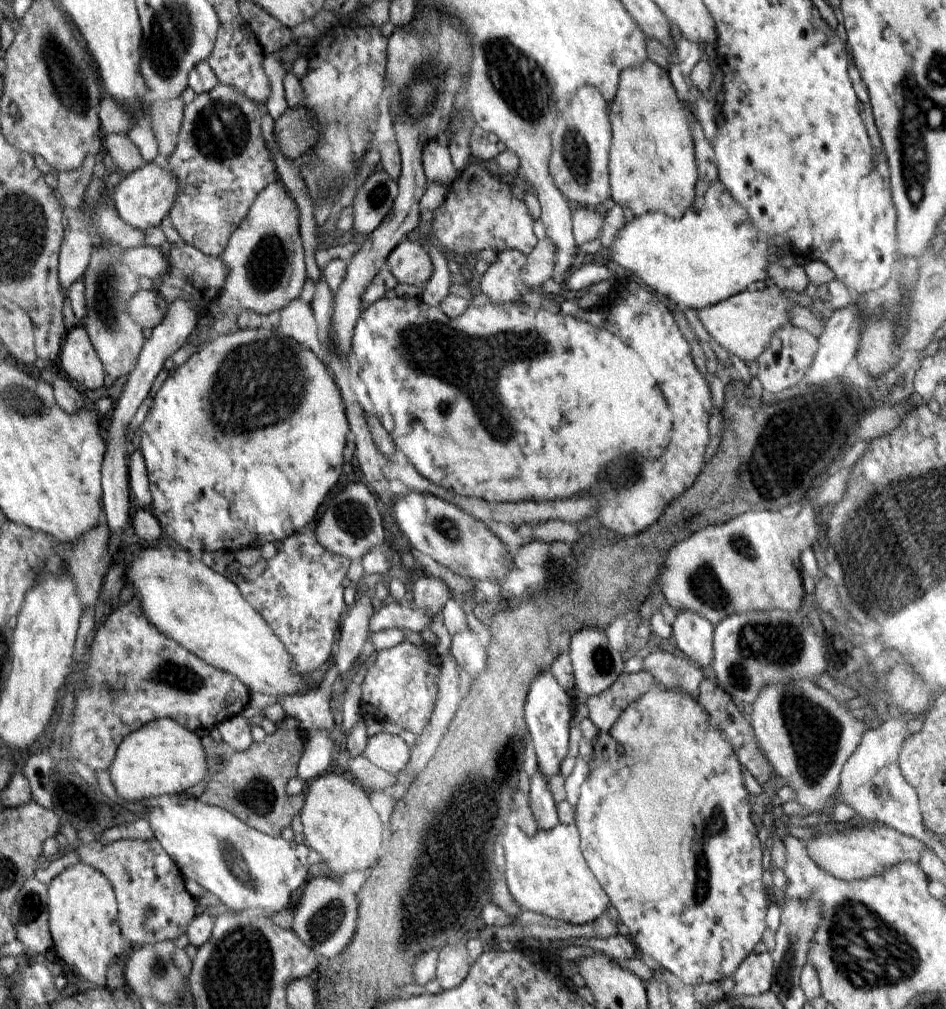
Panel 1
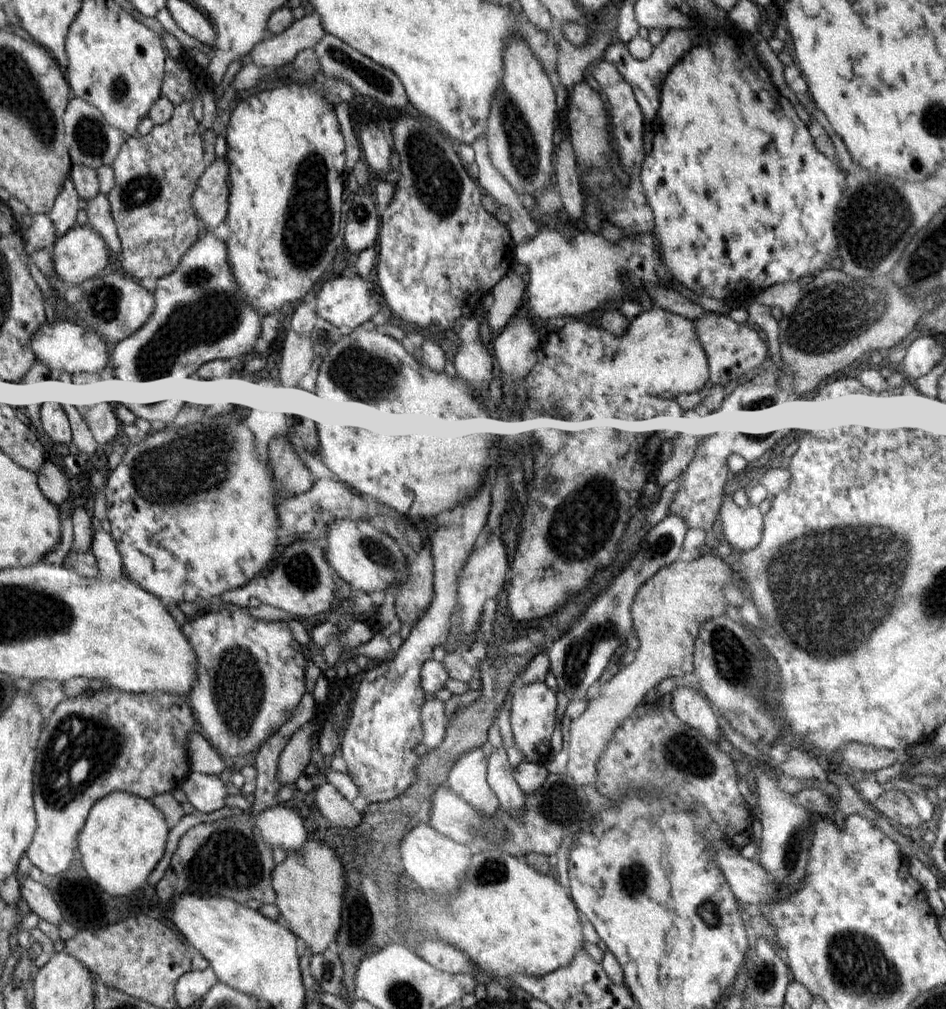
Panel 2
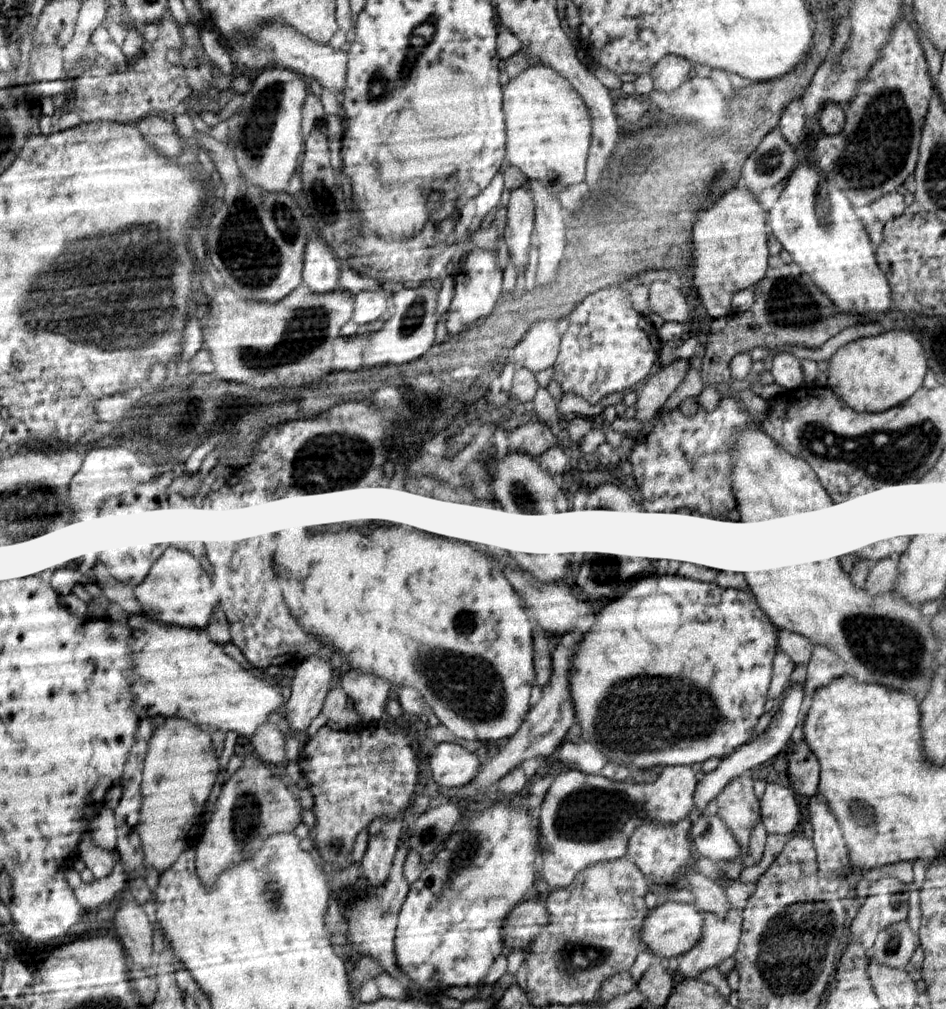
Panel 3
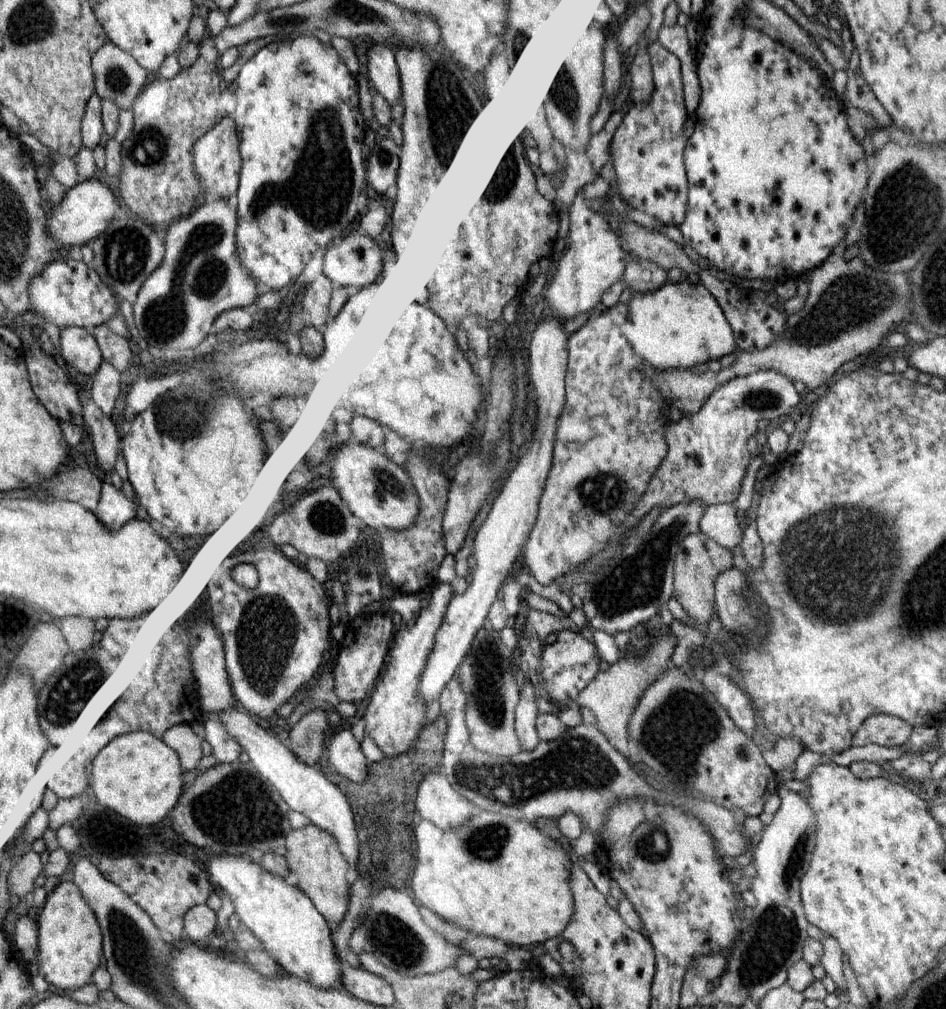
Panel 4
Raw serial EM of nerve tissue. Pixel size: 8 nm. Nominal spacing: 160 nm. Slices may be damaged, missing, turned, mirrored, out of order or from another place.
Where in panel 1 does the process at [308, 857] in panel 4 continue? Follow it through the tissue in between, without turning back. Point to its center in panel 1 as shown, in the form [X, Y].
[337, 817]

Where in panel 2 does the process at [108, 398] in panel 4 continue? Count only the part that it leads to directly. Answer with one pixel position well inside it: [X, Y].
[83, 439]

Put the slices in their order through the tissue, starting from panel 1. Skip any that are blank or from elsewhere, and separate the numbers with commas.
1, 3, 2, 4

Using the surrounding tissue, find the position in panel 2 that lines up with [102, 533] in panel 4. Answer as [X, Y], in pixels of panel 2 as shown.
[87, 595]

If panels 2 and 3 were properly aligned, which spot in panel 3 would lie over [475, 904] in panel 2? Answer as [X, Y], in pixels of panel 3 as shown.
[599, 163]

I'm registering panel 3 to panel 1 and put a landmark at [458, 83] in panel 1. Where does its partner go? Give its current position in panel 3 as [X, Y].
[323, 902]

